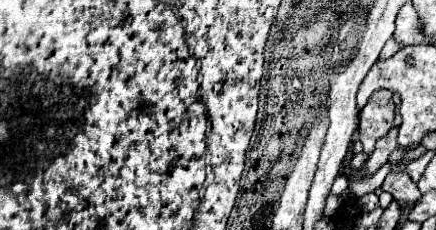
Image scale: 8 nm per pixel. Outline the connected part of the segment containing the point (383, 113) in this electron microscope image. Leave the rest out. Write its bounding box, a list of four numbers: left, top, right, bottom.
[359,90,395,154]

